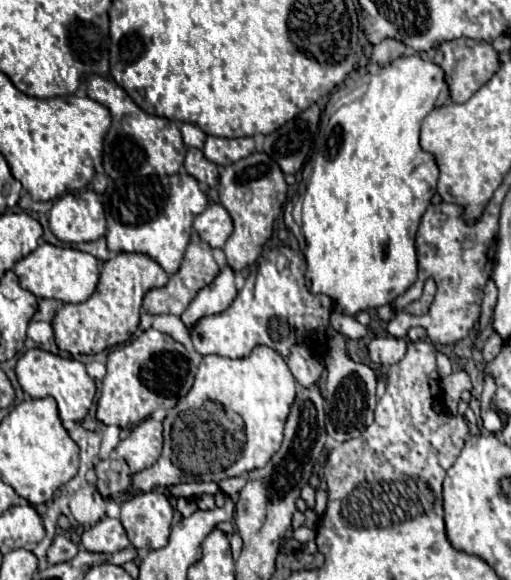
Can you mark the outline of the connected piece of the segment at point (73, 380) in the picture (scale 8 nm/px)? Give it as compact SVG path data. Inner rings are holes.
M36 347L36 349L26 351L18 359L16 375L18 375L18 383L30 397L34 397L34 399L54 397L58 403L62 421L82 421L86 417L88 409L92 407L92 401L96 395L96 385L94 385L94 379L86 373L84 363L80 363L80 361L62 359L58 355L52 355L44 349Z

